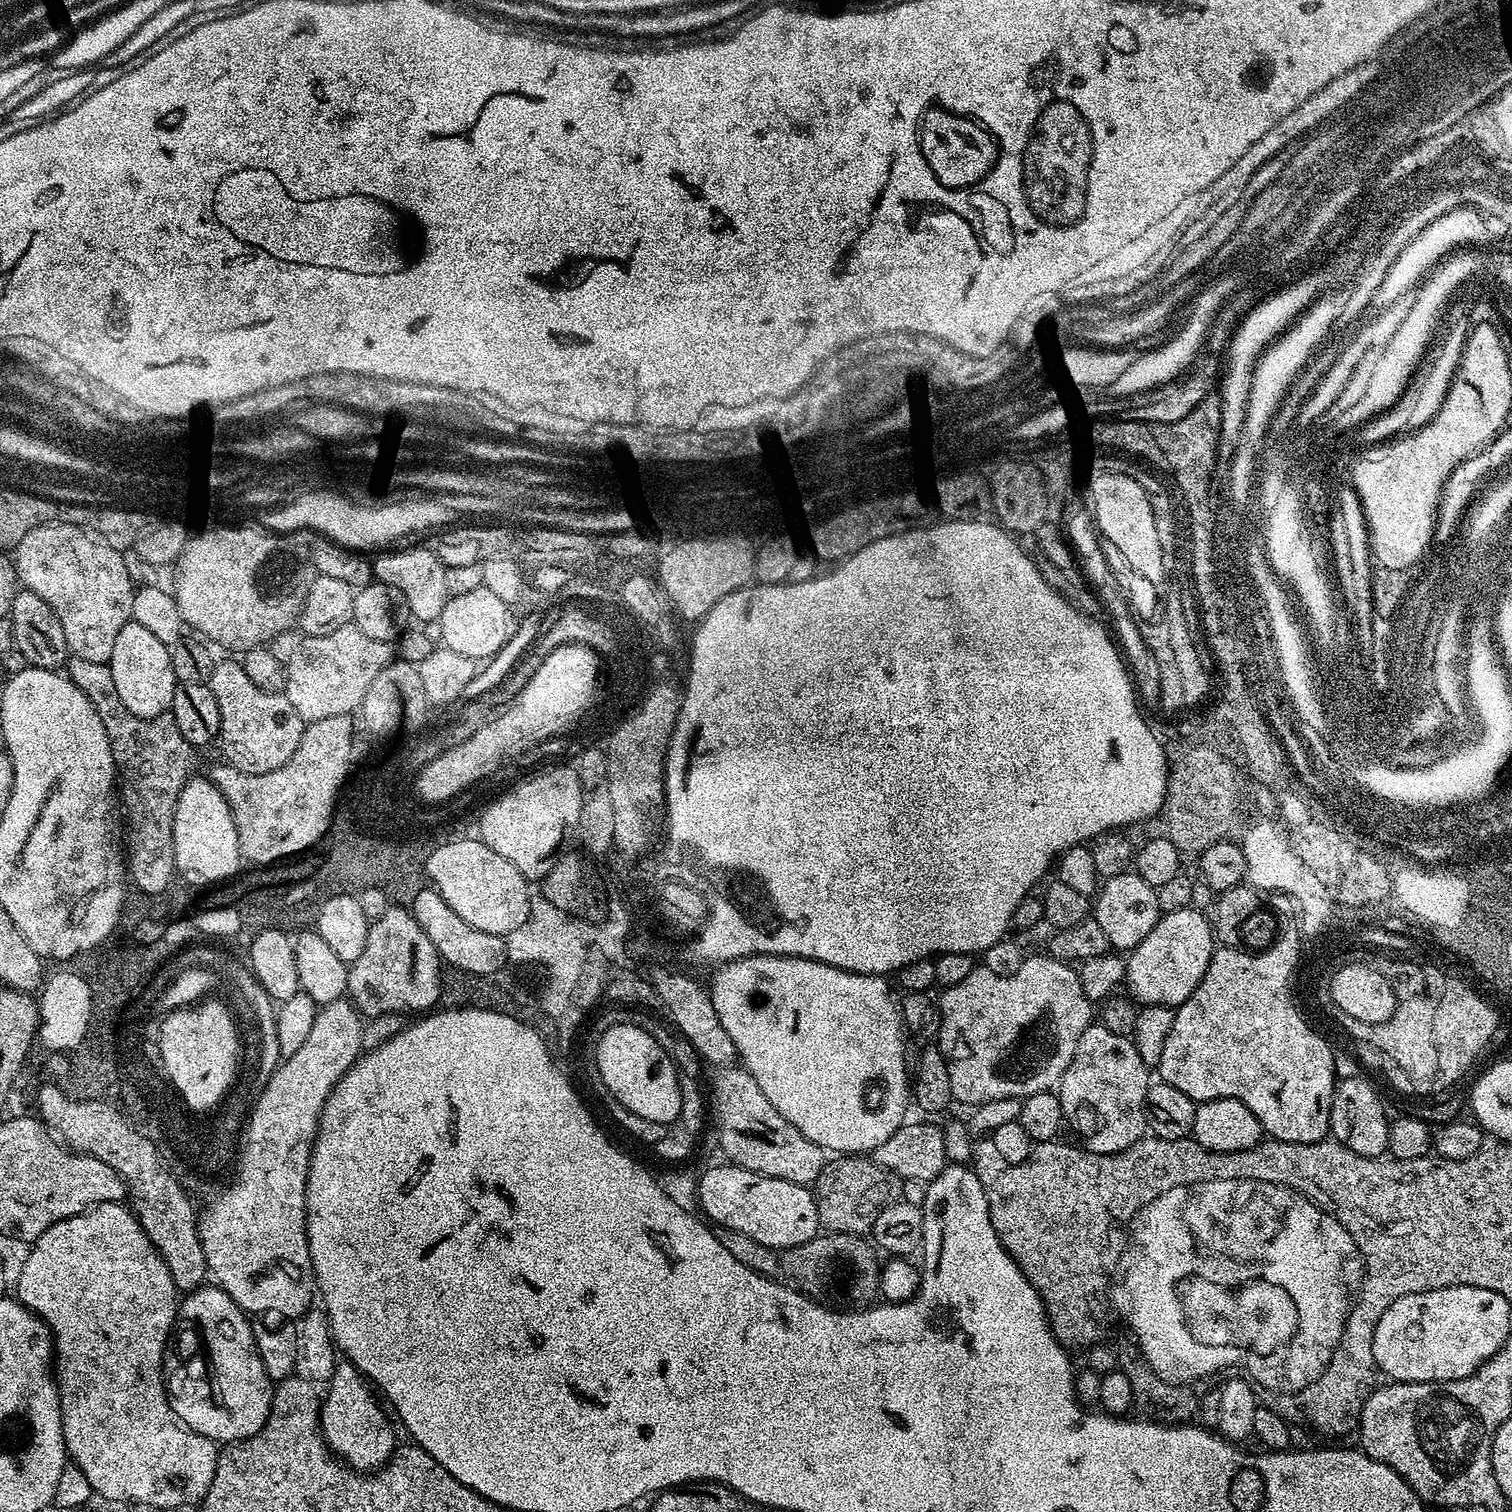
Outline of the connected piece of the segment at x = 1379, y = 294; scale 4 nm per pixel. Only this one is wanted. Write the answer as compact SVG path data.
M1470 206L1463 208L1452 208L1442 218L1434 218L1430 226L1424 230L1404 250L1390 270L1386 271L1386 278L1378 285L1374 294L1372 304L1376 306L1387 306L1398 301L1407 291L1416 291L1422 281L1443 261L1453 255L1460 247L1463 240L1481 240L1485 236L1484 224L1480 223L1479 217L1473 213Z

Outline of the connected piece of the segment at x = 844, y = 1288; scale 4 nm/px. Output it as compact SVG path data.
M717 1227L715 1234L718 1242L722 1242L742 1266L769 1280L787 1284L817 1302L827 1302L840 1310L855 1310L867 1308L877 1299L882 1264L876 1261L877 1253L864 1236L828 1232L818 1234L810 1242L802 1242L802 1246L767 1248L746 1238L746 1234L738 1234L738 1230Z

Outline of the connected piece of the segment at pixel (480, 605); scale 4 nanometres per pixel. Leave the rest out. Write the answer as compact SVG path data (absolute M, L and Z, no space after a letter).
M486 587L449 596L439 619L442 624L443 647L454 650L457 654L466 654L466 658L484 662L487 656L502 651L504 643L511 638L512 618L514 622L514 612L509 604L502 602L501 598Z

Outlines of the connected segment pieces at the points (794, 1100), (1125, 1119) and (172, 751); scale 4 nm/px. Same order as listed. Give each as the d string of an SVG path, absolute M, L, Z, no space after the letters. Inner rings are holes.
M747 956L729 960L713 972L716 973L712 976L712 984L710 983L710 995L714 1011L718 1014L718 1022L722 1022L726 1034L730 1034L730 1042L734 1042L739 1063L752 1075L754 1082L758 1082L758 1087L762 1089L762 1094L766 1094L770 1106L774 1106L774 1110L778 1110L778 1114L786 1118L786 1122L802 1130L802 1134L806 1134L810 1142L832 1154L870 1154L905 1123L904 1111L908 1104L910 1108L910 1072L909 1069L908 1072L904 1069L906 1032L902 1027L897 1001L892 1001L892 996L888 993L889 981L885 977L847 972L826 962L797 956Z
M1093 1022L1078 1038L1078 1050L1058 1085L1067 1127L1081 1136L1083 1147L1094 1154L1114 1154L1134 1146L1146 1132L1144 1099L1150 1083L1149 1065L1138 1058L1138 1050L1127 1036L1110 1034L1106 1026Z
M69 659L66 664L68 679L90 698L110 742L116 763L118 792L122 797L122 812L128 815L126 840L132 845L132 867L136 875L135 887L148 894L169 890L172 876L177 875L172 831L176 799L184 783L193 775L197 749L178 730L171 714L154 718L138 718L122 706L118 689L107 664ZM124 795L124 800L123 800Z

